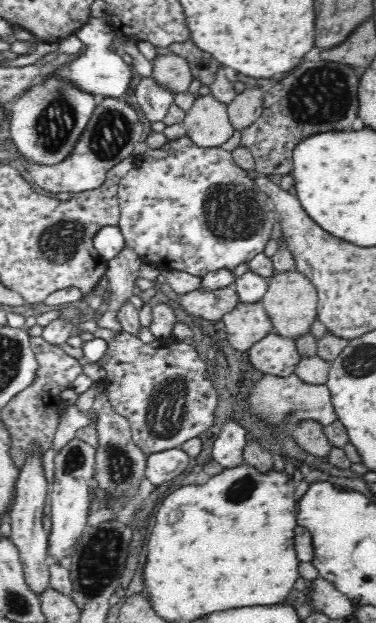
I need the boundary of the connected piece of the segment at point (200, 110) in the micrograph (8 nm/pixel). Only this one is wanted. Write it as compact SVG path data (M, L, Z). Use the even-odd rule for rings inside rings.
M212 95L198 96L183 120L186 135L202 148L220 147L234 132L227 104Z

